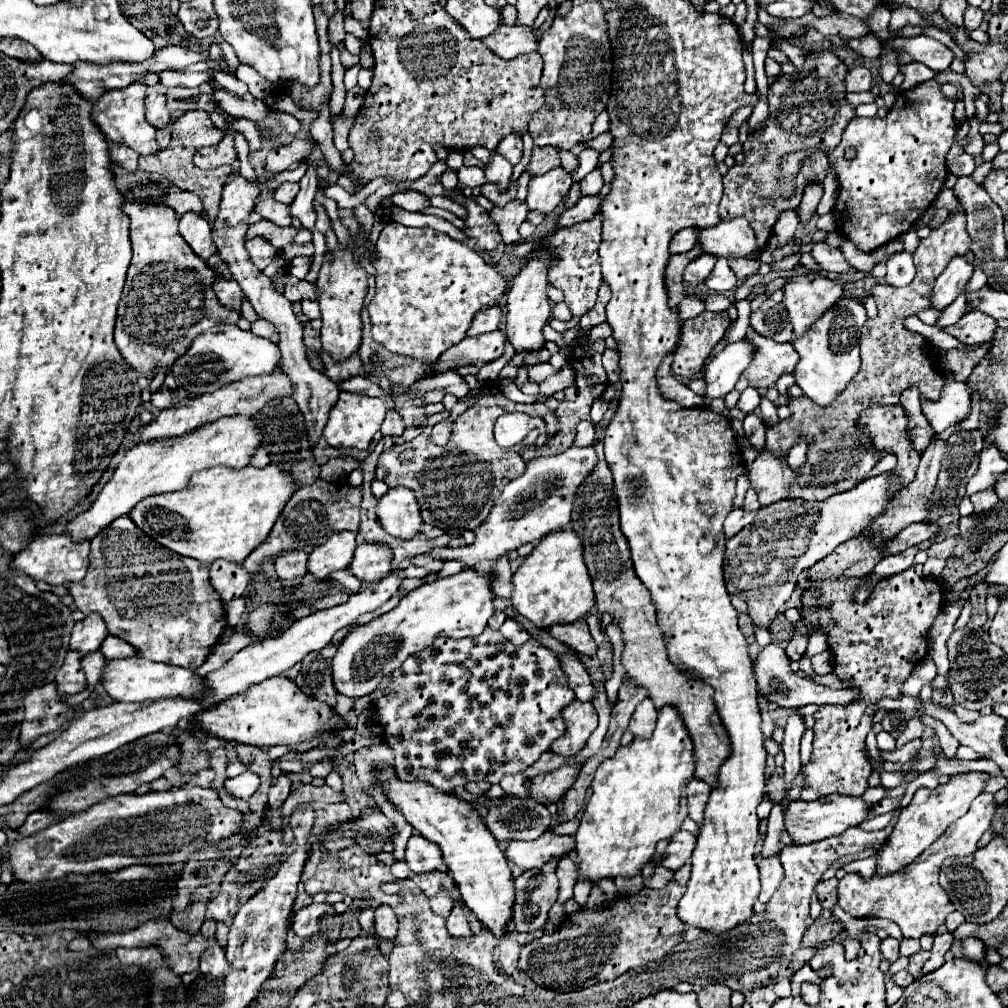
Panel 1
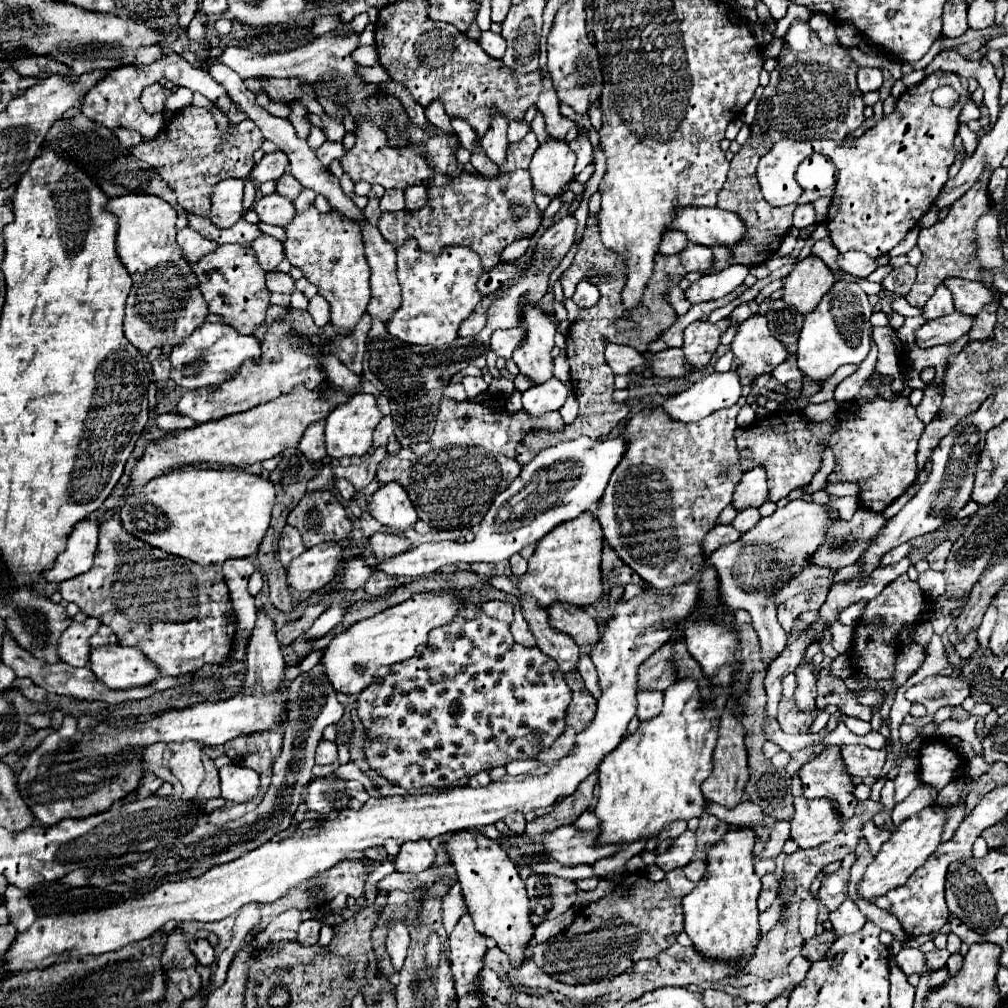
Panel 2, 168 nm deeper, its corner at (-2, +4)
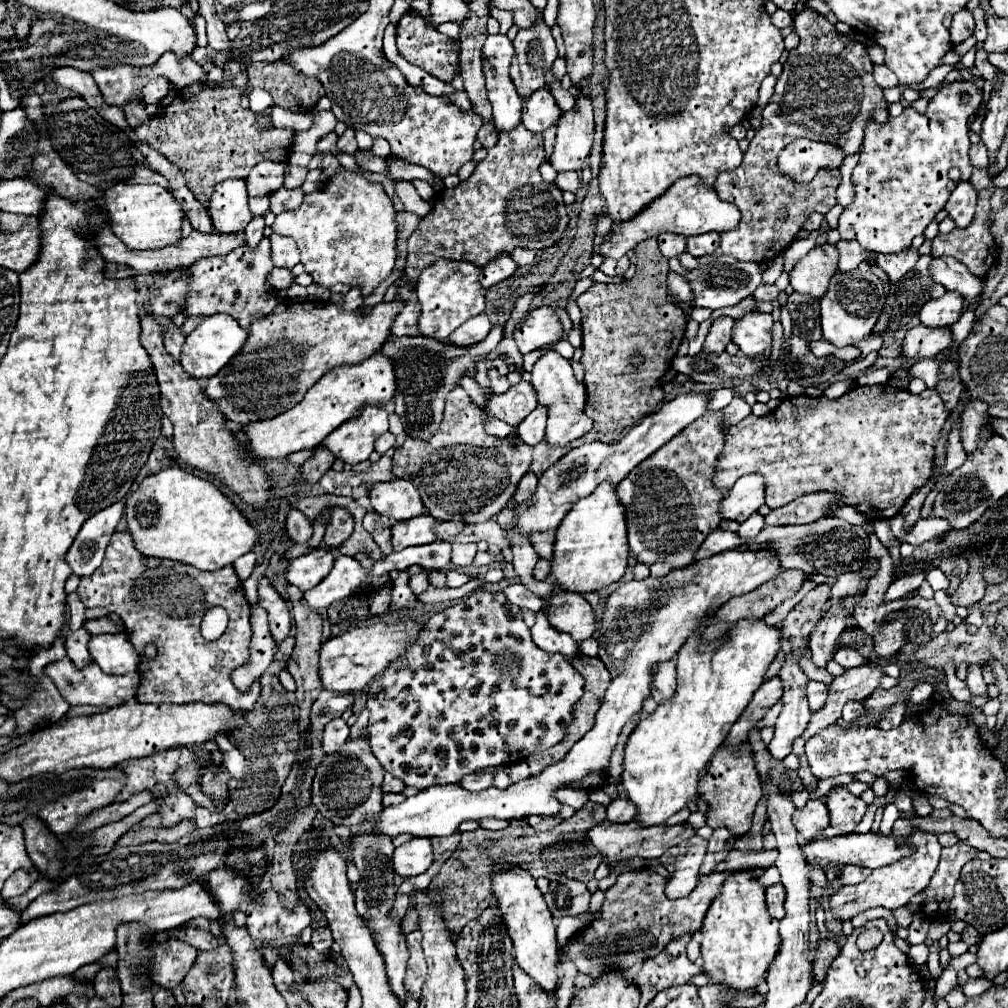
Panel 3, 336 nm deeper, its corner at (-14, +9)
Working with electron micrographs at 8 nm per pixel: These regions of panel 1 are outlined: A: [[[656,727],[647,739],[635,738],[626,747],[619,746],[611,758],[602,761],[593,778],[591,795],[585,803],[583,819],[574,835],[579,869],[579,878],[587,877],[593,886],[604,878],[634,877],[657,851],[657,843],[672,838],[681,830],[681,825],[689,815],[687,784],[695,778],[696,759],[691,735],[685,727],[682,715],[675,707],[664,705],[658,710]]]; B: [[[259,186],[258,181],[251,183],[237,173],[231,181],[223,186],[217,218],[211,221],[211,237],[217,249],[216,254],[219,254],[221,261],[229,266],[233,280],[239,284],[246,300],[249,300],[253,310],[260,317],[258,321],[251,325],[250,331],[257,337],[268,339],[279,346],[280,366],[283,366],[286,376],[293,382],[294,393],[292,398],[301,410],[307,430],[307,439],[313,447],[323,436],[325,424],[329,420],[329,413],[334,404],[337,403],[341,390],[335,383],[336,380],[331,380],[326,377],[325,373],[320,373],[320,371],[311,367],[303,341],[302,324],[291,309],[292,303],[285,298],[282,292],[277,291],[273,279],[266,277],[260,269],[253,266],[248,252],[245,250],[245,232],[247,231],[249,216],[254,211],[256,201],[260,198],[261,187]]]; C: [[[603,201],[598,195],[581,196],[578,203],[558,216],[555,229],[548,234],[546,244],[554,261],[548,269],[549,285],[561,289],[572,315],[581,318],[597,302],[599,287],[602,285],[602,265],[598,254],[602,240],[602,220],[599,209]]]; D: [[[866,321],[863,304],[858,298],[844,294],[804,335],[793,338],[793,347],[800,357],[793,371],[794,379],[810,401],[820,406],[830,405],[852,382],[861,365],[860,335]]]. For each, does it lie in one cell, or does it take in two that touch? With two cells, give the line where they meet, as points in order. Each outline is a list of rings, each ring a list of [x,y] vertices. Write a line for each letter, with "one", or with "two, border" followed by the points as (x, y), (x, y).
A: one
B: two, border (260, 318), (265, 318), (277, 330), (278, 344)
C: two, border (598, 213), (588, 220), (578, 222), (575, 225), (555, 228)
D: one

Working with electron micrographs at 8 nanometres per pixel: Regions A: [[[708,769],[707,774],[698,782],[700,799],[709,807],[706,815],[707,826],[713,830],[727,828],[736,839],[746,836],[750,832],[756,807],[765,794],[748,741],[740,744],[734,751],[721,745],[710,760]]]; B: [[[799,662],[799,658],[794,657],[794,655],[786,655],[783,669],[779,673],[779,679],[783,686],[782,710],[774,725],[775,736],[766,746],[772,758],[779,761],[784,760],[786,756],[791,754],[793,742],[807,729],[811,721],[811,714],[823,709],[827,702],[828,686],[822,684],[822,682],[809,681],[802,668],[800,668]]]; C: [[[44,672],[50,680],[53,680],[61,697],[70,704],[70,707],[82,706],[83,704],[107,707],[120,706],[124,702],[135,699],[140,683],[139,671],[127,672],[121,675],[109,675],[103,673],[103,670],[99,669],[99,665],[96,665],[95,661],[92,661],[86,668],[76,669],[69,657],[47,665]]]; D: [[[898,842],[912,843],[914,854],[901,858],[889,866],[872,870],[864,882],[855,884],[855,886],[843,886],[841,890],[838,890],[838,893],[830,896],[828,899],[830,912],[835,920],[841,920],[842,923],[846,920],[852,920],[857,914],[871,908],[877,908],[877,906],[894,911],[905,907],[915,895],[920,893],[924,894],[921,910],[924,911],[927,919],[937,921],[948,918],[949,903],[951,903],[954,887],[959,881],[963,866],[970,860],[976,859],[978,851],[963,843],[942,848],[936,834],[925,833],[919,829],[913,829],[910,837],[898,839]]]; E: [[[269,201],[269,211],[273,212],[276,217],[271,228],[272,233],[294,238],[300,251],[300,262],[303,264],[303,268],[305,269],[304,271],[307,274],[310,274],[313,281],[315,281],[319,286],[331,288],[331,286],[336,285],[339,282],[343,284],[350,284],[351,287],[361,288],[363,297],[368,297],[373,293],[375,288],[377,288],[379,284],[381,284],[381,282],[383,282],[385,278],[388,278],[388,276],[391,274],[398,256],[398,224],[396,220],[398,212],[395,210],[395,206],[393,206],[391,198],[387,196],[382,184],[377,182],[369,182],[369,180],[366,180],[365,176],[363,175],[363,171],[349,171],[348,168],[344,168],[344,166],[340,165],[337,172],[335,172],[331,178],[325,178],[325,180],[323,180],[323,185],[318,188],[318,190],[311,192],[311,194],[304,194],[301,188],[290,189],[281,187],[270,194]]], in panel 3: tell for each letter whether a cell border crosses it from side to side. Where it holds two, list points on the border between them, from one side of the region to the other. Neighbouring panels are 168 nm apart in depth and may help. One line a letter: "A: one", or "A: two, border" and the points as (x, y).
A: one
B: two, border (810, 681), (805, 686), (805, 694), (807, 706), (812, 712)
C: one
D: two, border (942, 848), (937, 867), (924, 887), (923, 892)
E: two, border (304, 194), (302, 201), (297, 207), (287, 209), (276, 217)

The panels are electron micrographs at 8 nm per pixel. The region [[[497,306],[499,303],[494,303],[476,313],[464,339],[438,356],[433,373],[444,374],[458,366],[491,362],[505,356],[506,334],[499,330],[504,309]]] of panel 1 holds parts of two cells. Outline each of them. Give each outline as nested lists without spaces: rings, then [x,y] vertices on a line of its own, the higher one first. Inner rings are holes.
[[[494,303],[476,313],[472,319],[471,326],[469,326],[469,330],[466,332],[466,336],[477,336],[482,335],[482,333],[496,331],[504,315],[503,307],[499,309],[497,306],[500,306],[499,303]]]
[[[499,328],[482,335],[465,336],[461,342],[453,344],[438,356],[432,371],[444,374],[445,371],[456,370],[458,366],[495,361],[505,356],[506,344],[506,334],[503,334]]]

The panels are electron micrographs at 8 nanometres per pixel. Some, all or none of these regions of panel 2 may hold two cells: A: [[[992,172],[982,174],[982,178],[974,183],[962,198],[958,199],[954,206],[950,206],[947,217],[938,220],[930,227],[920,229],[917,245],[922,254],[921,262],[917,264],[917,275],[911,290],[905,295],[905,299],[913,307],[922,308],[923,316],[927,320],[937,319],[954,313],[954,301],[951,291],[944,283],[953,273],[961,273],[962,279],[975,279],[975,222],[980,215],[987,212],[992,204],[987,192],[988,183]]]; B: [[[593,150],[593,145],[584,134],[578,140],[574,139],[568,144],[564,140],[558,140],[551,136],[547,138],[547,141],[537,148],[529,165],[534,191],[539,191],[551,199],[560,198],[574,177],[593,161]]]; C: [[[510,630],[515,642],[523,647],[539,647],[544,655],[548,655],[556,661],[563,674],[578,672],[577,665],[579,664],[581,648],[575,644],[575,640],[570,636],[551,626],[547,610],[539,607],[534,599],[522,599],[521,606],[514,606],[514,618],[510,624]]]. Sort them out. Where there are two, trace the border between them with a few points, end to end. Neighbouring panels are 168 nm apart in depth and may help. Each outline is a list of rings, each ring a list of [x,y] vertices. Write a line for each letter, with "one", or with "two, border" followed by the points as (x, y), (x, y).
A: two, border (943, 282), (934, 290), (922, 308)
B: two, border (568, 144), (568, 148), (575, 155), (573, 167), (575, 175)
C: two, border (520, 606), (522, 617), (528, 624), (536, 646)

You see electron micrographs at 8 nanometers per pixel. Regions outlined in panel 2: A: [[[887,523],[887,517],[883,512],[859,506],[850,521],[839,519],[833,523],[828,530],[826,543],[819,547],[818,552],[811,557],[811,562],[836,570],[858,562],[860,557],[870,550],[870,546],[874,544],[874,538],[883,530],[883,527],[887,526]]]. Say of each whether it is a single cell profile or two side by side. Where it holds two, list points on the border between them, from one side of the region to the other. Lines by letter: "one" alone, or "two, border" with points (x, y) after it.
A: one

